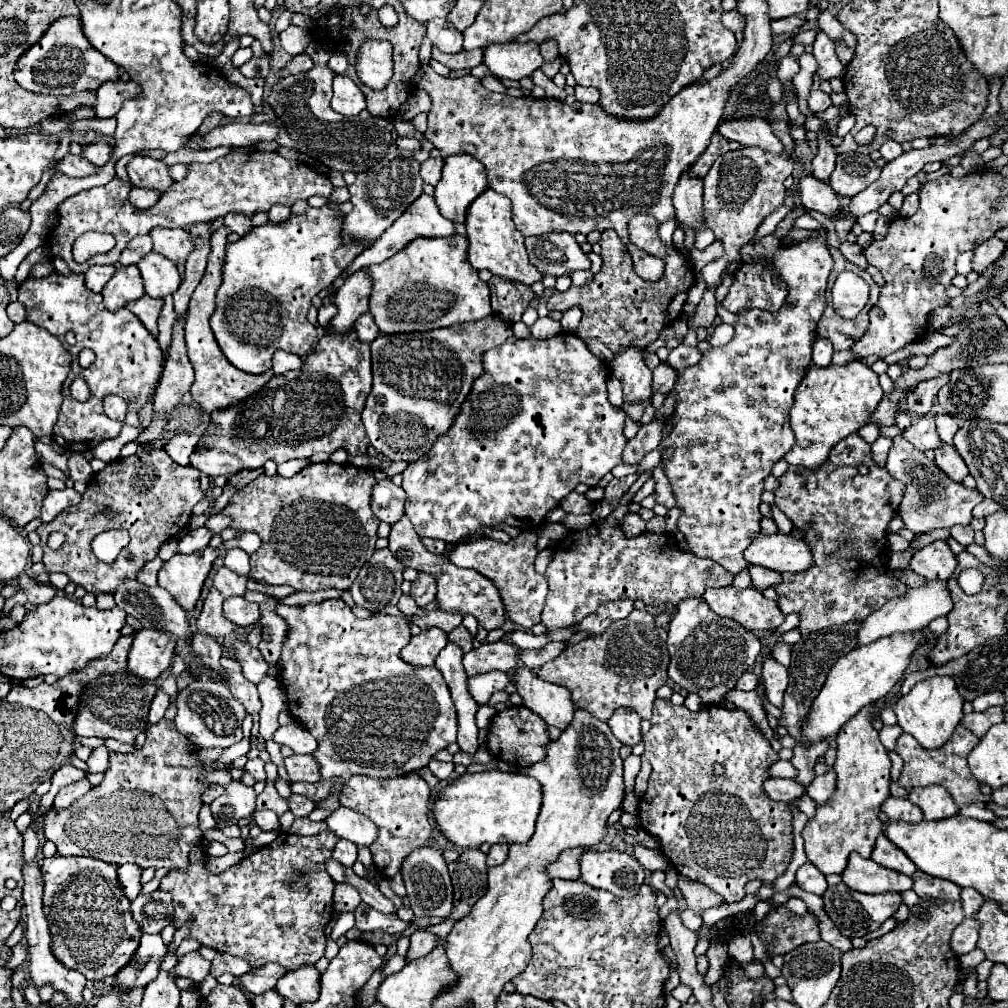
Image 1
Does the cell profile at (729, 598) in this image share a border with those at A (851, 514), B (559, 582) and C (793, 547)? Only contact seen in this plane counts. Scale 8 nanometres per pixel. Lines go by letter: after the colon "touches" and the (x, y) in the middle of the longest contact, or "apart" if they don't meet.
A: touches (780, 609)
B: touches (716, 586)
C: apart

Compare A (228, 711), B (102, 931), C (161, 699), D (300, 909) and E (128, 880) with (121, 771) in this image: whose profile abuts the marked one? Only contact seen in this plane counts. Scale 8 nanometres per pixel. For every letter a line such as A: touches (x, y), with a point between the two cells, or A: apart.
A: touches (181, 733)
B: touches (88, 856)
C: touches (156, 722)
D: touches (189, 860)
E: touches (132, 863)

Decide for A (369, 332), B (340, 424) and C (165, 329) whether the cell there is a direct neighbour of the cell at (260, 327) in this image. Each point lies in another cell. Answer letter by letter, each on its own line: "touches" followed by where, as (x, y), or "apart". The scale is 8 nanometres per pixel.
A: apart
B: touches (311, 349)
C: apart

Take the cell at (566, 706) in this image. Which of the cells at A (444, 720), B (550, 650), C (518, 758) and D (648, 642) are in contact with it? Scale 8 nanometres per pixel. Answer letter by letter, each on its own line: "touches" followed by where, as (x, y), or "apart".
A: apart
B: touches (528, 667)
C: touches (535, 713)
D: touches (560, 685)

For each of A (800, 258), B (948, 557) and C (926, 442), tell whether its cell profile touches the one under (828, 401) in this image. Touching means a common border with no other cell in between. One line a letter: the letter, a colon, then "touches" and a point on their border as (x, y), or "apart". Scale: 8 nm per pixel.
A: touches (792, 407)
B: apart
C: apart

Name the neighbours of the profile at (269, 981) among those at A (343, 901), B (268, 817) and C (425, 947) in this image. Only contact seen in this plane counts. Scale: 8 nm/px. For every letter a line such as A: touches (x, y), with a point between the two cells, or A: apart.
A: apart
B: apart
C: apart

